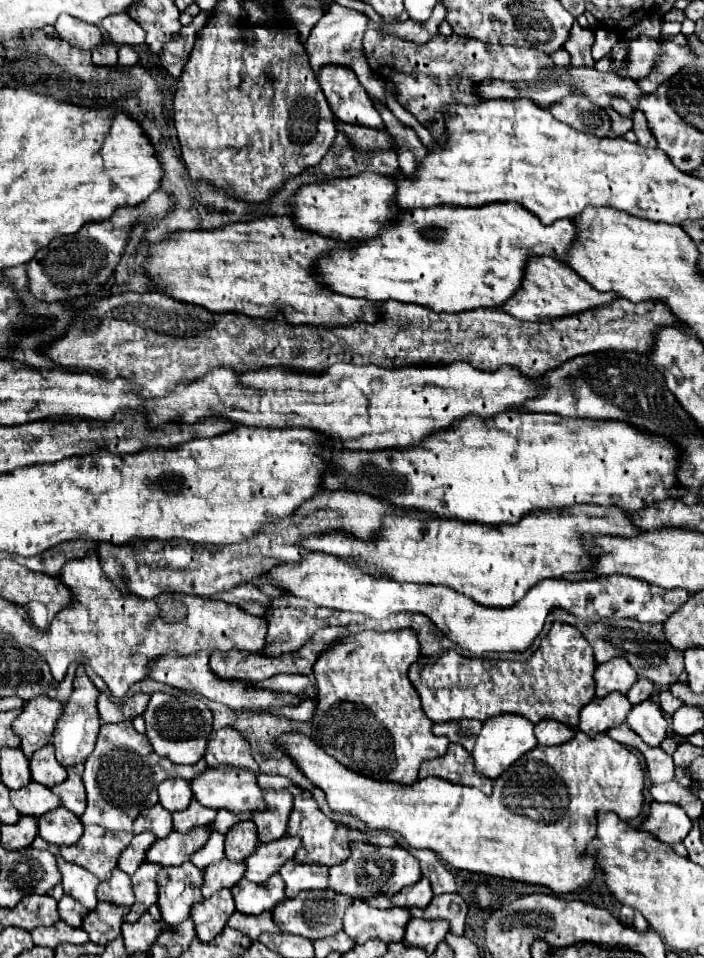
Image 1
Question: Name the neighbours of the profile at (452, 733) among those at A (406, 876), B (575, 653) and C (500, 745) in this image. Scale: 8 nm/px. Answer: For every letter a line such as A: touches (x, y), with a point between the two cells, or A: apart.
A: apart
B: touches (459, 719)
C: touches (477, 736)

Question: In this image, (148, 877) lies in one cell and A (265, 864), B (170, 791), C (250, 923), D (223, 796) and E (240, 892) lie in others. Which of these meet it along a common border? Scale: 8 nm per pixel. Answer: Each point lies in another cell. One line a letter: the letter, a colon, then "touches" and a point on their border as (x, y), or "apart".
A: apart
B: apart
C: apart
D: apart
E: apart

